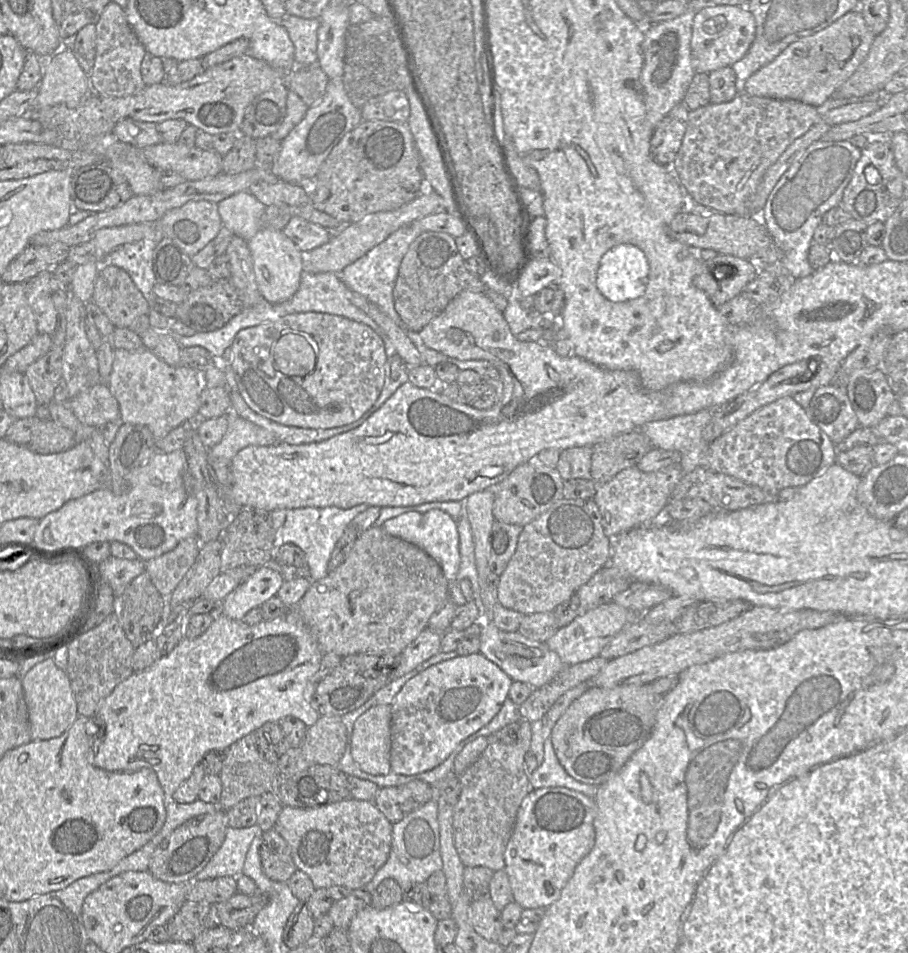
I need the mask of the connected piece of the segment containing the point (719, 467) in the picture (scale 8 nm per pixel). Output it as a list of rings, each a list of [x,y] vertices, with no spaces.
[[[785,396],[758,408],[711,441],[702,458],[701,467],[758,486],[771,497],[776,497],[781,489],[802,487],[822,474],[836,462],[836,456],[837,448],[832,440],[808,417],[807,411],[792,396]]]

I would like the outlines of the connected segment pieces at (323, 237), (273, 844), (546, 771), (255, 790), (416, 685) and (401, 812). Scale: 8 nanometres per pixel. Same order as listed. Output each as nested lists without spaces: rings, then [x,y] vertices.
[[[299,216],[291,217],[282,231],[302,253],[328,243],[332,237],[332,232],[327,228]]]
[[[274,828],[262,833],[260,858],[265,875],[274,881],[288,882],[298,870],[288,843]]]
[[[551,737],[544,740],[543,762],[529,775],[531,789],[565,787],[594,798],[597,786],[585,784],[571,777],[560,764]]]
[[[254,733],[240,738],[224,751],[224,759],[219,777],[221,780],[221,797],[219,809],[227,811],[240,801],[248,797],[261,797],[271,791],[271,782],[274,777],[274,765],[260,754]]]
[[[481,653],[440,662],[410,679],[390,705],[392,771],[414,775],[440,765],[462,740],[488,724],[499,712],[512,682]]]
[[[403,785],[379,788],[373,803],[392,824],[401,821],[421,805]]]

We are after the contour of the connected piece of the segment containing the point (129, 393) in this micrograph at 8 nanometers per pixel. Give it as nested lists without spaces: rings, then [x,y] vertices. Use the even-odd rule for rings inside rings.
[[[146,348],[137,351],[114,349],[112,371],[106,384],[118,401],[120,421],[146,426],[152,432],[155,443],[162,440],[174,428],[197,422],[200,394],[203,389],[201,374],[183,365],[170,366]]]

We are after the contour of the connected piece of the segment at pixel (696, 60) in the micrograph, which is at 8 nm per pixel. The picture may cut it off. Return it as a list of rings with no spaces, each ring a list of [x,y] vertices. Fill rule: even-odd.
[[[711,5],[694,16],[690,41],[691,63],[696,73],[710,73],[740,60],[755,38],[755,19],[745,6]]]

